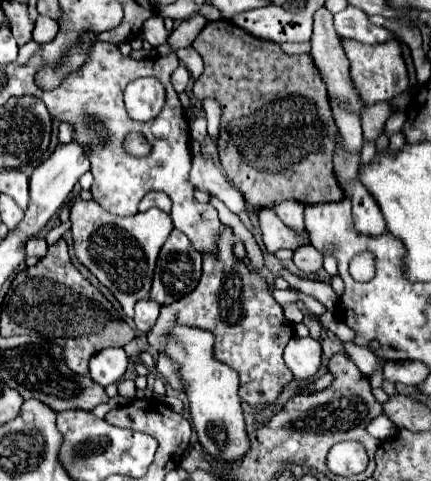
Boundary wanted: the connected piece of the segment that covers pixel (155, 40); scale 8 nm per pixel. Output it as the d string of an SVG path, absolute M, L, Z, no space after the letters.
M152 16L144 22L142 30L140 30L140 38L150 42L152 46L160 46L166 42L168 34L166 34L166 28L164 28L164 20L160 16Z

